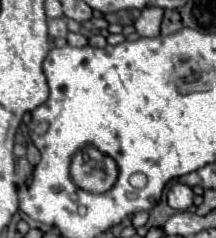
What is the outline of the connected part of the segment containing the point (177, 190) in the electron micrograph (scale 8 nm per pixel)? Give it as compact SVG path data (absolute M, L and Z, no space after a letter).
M174 183L168 191L168 205L176 211L186 211L192 207L192 199L194 199L194 193L188 185L182 185L182 183Z

